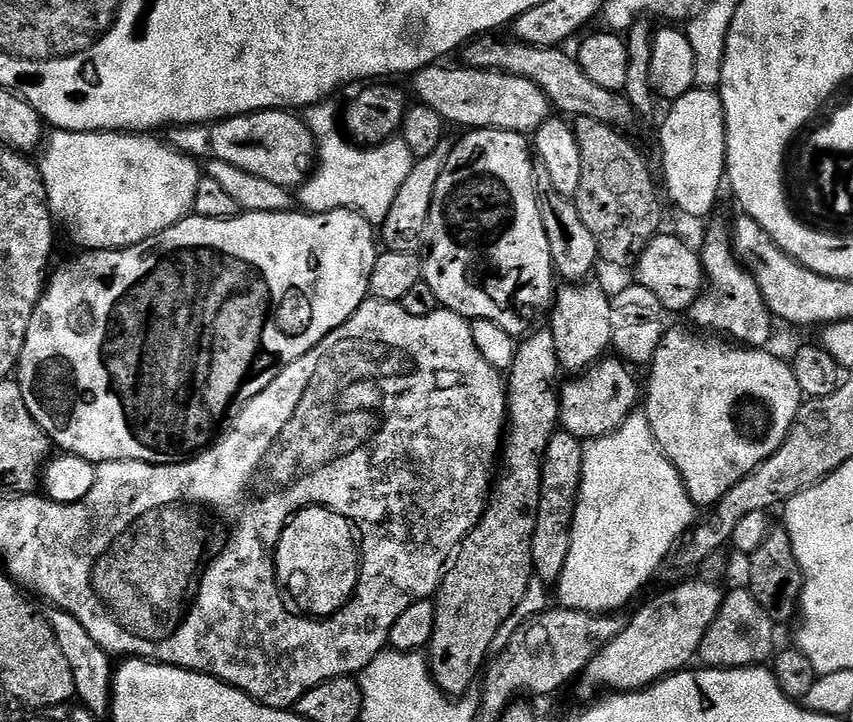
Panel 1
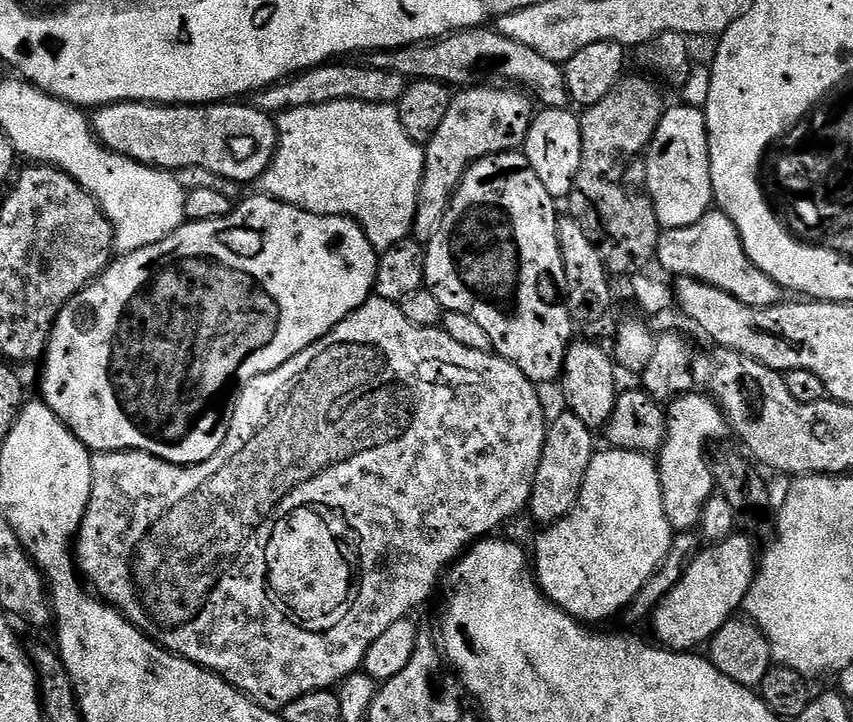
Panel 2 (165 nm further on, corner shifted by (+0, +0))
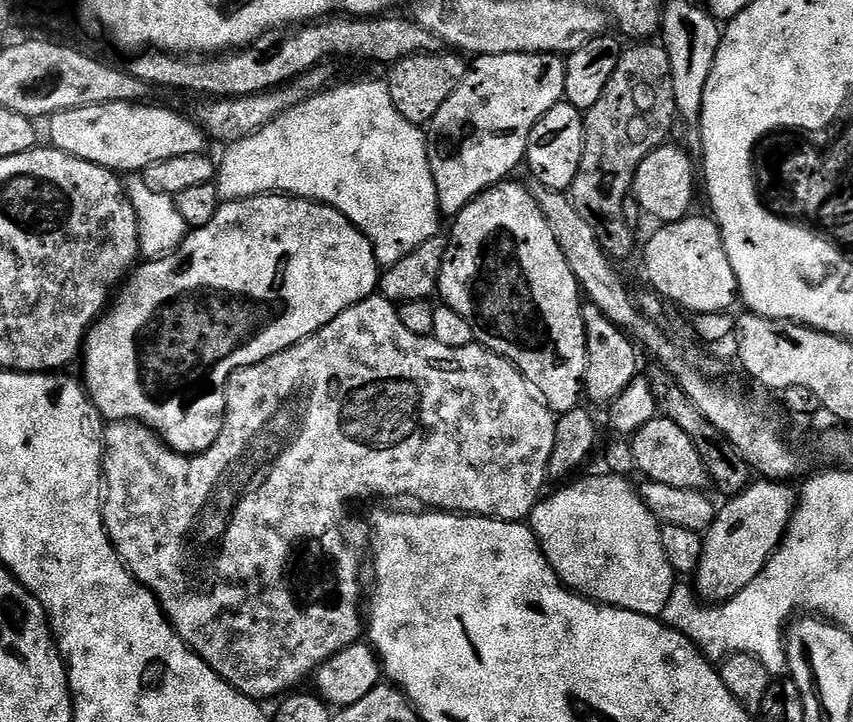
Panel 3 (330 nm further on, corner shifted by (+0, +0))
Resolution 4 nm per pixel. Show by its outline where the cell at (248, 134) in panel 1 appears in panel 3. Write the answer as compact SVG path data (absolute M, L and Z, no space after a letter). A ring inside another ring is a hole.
M110 102L56 112L47 121L51 147L117 174L140 174L154 166L154 162L166 162L166 158L205 154L206 133L193 117L191 120L172 108L151 108L150 105L148 102Z

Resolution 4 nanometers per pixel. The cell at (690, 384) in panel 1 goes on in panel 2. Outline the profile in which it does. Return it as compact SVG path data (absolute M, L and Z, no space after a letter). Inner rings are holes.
M689 394L687 396L679 397L671 403L667 405L666 415L668 418L668 433L666 434L666 438L664 439L664 445L661 446L660 451L658 453L658 467L660 470L660 485L662 486L662 506L666 510L666 518L670 522L670 526L672 527L673 533L679 534L681 532L690 532L693 531L700 523L700 515L702 514L702 510L706 506L706 502L714 495L714 477L712 475L712 466L709 460L710 456L710 447L708 448L708 444L715 445L717 442L715 440L720 440L724 435L729 435L730 425L728 419L724 417L724 412L720 409L719 404L716 403L715 400L712 399L711 395L704 394L704 396L700 396L701 394Z

